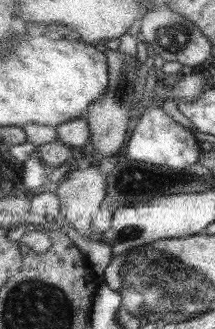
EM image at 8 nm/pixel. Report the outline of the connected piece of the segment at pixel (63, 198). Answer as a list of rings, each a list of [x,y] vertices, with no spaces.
[[[92,164],[81,170],[72,167],[54,191],[59,199],[59,213],[73,231],[84,237],[90,232],[92,216],[106,197],[106,174],[101,166]]]

